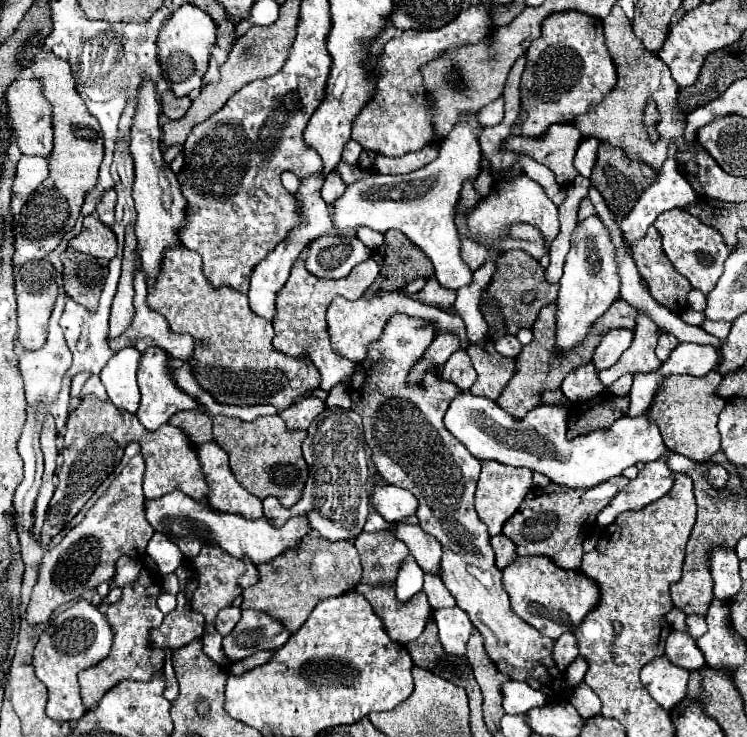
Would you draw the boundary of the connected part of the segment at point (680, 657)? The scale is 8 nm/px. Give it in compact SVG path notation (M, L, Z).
M672 631L666 639L666 657L670 659L670 663L688 671L700 669L704 665L704 657L696 647L696 641L688 633L680 631Z

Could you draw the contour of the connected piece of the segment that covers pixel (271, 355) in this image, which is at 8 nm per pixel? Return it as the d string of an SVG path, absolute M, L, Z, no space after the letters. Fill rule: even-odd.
M186 247L166 253L156 285L148 289L148 305L168 319L172 331L190 333L196 339L194 357L188 363L196 369L200 385L208 389L218 403L268 403L284 411L296 399L320 387L320 373L312 361L274 349L274 329L268 321L252 313L248 297L234 289L214 289L202 275L202 259ZM200 341L206 341L206 345L200 345Z

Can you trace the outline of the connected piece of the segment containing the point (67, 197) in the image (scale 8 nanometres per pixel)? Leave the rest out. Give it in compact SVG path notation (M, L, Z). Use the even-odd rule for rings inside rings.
M26 47L20 53L22 65L34 71L34 77L44 81L46 99L52 103L54 113L54 151L50 155L50 175L30 195L14 225L14 265L24 265L32 259L44 259L58 247L62 237L74 229L76 219L88 191L98 183L98 169L104 159L104 139L98 119L88 111L84 99L76 91L70 63L52 53L42 53L40 47Z

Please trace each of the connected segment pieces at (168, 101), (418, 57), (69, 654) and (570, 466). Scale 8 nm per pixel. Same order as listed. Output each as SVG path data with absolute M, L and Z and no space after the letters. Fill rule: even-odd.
M170 89L162 95L162 113L168 117L168 119L180 119L188 109L190 109L192 101L190 97L176 97Z
M474 3L472 7L464 9L454 21L440 29L428 31L404 31L400 37L394 37L386 43L382 55L374 63L374 73L378 73L378 83L374 91L374 99L370 105L358 115L354 121L352 139L356 139L364 149L400 157L410 151L418 151L434 141L432 121L430 121L430 103L426 99L426 91L420 77L420 67L438 57L442 51L464 45L464 43L478 43L492 31L492 21L488 11L482 3Z
M78 601L70 609L56 615L56 619L50 621L46 631L40 635L32 663L36 669L36 677L46 685L48 689L48 707L46 715L54 721L78 721L86 707L80 697L78 687L78 671L84 671L96 663L100 663L112 649L114 631L106 619L104 613L90 601Z
M460 393L448 407L444 417L446 429L468 447L468 451L484 459L494 459L504 465L512 467L528 467L532 471L544 473L550 477L550 481L560 485L572 485L572 487L594 487L614 475L620 475L626 467L636 465L638 461L648 463L658 457L666 457L666 463L672 471L678 473L690 473L696 469L704 471L704 477L710 487L724 489L730 475L726 469L686 459L674 451L670 451L662 443L662 435L658 425L650 419L650 409L646 409L642 415L618 419L610 425L610 429L594 431L582 437L576 437L572 441L558 443L558 417L544 419L542 411L538 417L538 407L534 407L530 413L526 413L522 419L512 417L506 413L496 401L486 397L474 397L472 393Z

